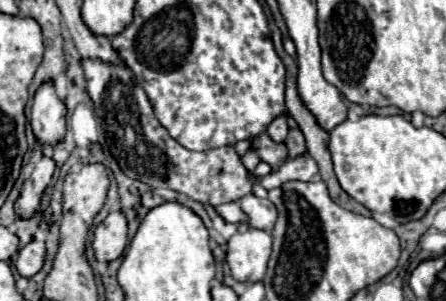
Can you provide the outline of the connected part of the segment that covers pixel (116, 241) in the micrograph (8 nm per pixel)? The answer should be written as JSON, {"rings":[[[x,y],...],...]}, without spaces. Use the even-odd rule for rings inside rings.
{"rings":[[[113,211],[95,229],[95,237],[93,237],[95,257],[97,261],[109,263],[121,257],[125,245],[127,245],[127,217],[121,211]]]}

